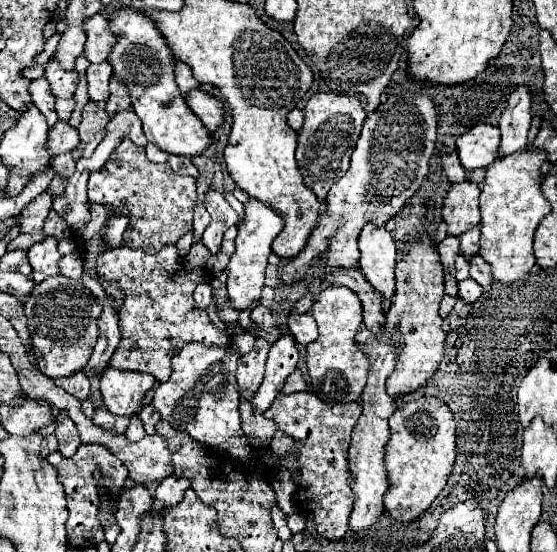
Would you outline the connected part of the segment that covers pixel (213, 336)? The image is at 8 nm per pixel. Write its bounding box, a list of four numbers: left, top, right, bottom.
[99,245,231,383]

